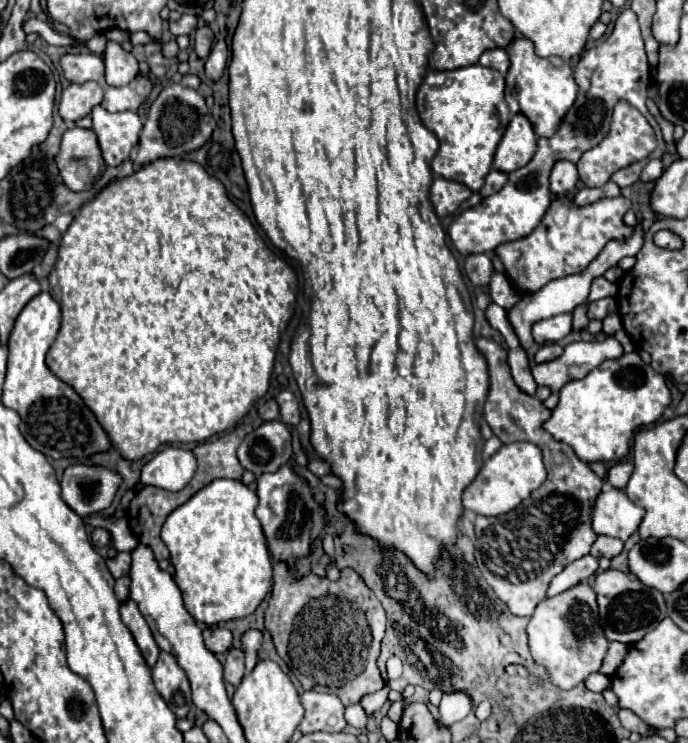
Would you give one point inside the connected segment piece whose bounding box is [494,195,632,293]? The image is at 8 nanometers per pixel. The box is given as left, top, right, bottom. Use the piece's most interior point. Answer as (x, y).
(568, 239)

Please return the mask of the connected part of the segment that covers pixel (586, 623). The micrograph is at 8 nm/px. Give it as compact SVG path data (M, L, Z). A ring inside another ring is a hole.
M578 583L554 597L542 599L530 617L528 639L532 657L548 669L552 683L560 689L572 689L584 683L590 673L598 673L610 643L598 621L594 589L588 583Z

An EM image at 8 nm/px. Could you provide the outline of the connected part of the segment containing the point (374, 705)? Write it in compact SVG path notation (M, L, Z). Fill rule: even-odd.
M388 685L384 687L384 689L380 689L380 691L376 691L376 693L370 693L370 695L364 695L362 699L360 699L360 705L364 707L364 711L368 713L368 715L372 715L374 711L378 711L384 703L386 703L386 699L388 699Z

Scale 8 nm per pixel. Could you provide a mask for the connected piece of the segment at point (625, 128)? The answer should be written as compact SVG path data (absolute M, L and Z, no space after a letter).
M618 101L616 103L616 109L612 113L612 123L610 123L610 131L608 135L604 137L604 141L600 141L596 147L588 149L580 161L576 163L578 167L578 175L580 179L584 181L586 187L602 187L610 175L618 169L624 169L628 167L630 163L634 161L640 161L644 159L650 151L652 151L652 143L654 143L654 131L650 127L650 123L642 117L642 113L628 105L628 101Z

